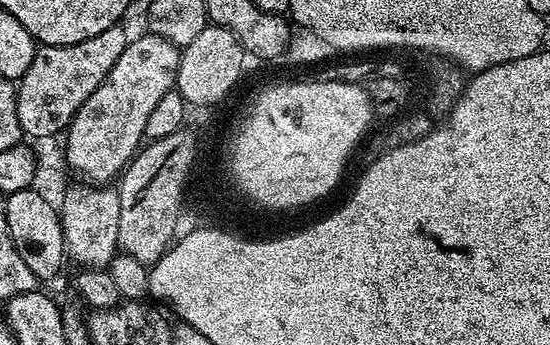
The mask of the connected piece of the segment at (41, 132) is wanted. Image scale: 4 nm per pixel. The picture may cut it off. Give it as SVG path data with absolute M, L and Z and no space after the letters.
M121 24L112 26L99 36L91 36L91 40L79 40L79 44L70 46L38 45L31 68L27 68L16 83L22 135L49 138L52 134L60 135L68 127L75 112L83 108L87 96L103 84L115 60L123 56L123 48L131 41L123 27Z

